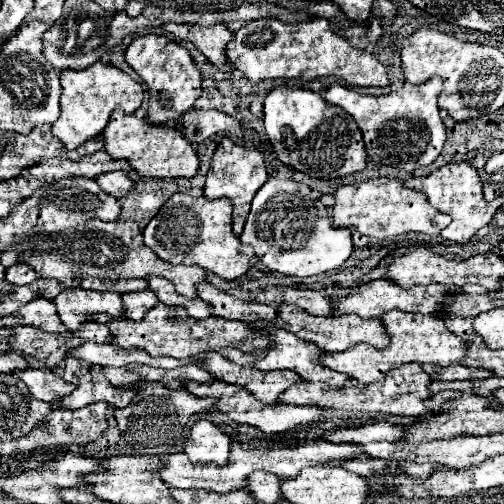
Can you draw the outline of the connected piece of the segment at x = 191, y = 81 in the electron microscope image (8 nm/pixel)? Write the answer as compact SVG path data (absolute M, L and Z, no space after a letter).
M156 34L138 36L130 42L126 50L126 62L132 70L136 70L136 74L148 86L148 92L150 92L148 120L152 124L164 124L168 120L176 120L184 112L194 108L194 102L202 92L200 88L202 78L198 68L192 64L190 52L184 46L172 42L166 36L156 36Z

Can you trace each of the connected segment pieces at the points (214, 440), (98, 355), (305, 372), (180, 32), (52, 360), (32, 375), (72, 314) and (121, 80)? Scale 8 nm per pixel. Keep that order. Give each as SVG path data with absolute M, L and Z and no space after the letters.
M198 420L184 442L184 452L192 462L198 464L224 464L230 456L230 438L222 434L212 422Z
M84 342L78 348L70 350L68 356L76 360L84 360L88 364L96 364L96 366L128 366L128 364L137 363L170 370L174 366L184 364L182 360L174 360L172 357L151 357L144 350L124 350L114 344L96 344L96 342Z
M270 330L268 338L272 348L266 350L264 358L260 356L254 362L258 370L294 370L306 382L326 382L328 386L340 386L348 378L318 364L322 352L316 350L314 344L304 344L302 340L296 340L296 336L284 330Z
M170 22L164 28L166 28L166 32L174 34L176 38L192 42L208 58L210 64L214 64L218 68L234 70L232 64L228 64L228 60L224 56L224 48L232 40L234 34L224 24L214 24L210 28L204 28L204 26L196 26L196 24Z
M30 326L12 328L12 336L8 340L10 350L20 352L24 356L38 358L50 368L56 368L64 360L68 352L66 342L68 342L66 334L50 334Z
M26 368L26 370L16 370L16 376L28 386L30 394L36 396L38 400L44 402L56 402L64 398L66 394L72 392L72 384L64 382L60 376L48 372L48 370L36 370L36 368Z
M84 288L62 290L54 300L58 316L68 330L80 328L86 324L92 314L110 314L122 316L122 298L118 292L94 292Z
M96 62L84 70L64 70L60 74L62 96L60 96L60 118L52 124L52 134L64 142L68 150L76 150L90 138L96 138L106 128L110 114L116 108L122 108L126 114L134 114L142 104L142 86L134 82L126 72L118 70L112 64Z

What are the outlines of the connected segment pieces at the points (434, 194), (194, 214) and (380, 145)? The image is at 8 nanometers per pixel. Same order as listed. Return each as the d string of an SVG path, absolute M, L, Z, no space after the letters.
M456 162L456 164L446 164L444 168L422 176L422 178L408 178L404 182L406 188L410 190L420 190L428 196L430 204L434 208L438 208L440 212L446 212L452 216L452 224L448 228L444 228L440 232L440 236L448 242L456 242L456 244L464 244L468 242L482 226L486 226L494 212L500 208L500 204L494 202L486 202L482 196L482 180L478 176L478 170L468 164L468 162Z
M174 194L146 226L144 242L170 264L200 266L224 280L238 280L248 272L254 250L250 246L244 248L234 236L230 214L232 202L228 198L206 200L204 196L192 198L190 194Z
M432 76L422 86L408 86L386 96L360 94L340 84L332 84L326 92L326 100L344 108L364 134L368 156L378 164L396 166L406 172L424 168L436 160L446 142L446 128L438 114L436 98L442 90L440 76Z

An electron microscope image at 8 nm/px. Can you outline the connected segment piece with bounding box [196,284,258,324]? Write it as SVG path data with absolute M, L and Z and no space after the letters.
M196 284L196 292L206 304L212 306L212 316L220 316L226 320L240 320L240 322L248 322L248 324L252 320L258 320L258 314L254 314L256 304L242 302L242 300L214 288L212 284Z

